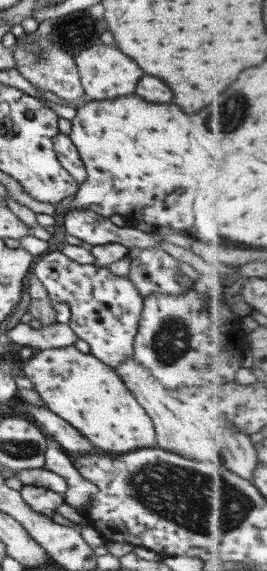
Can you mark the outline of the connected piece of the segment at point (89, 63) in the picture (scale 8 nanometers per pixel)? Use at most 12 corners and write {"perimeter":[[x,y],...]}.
{"perimeter":[[102,39],[74,56],[85,96],[131,94],[141,70]]}

